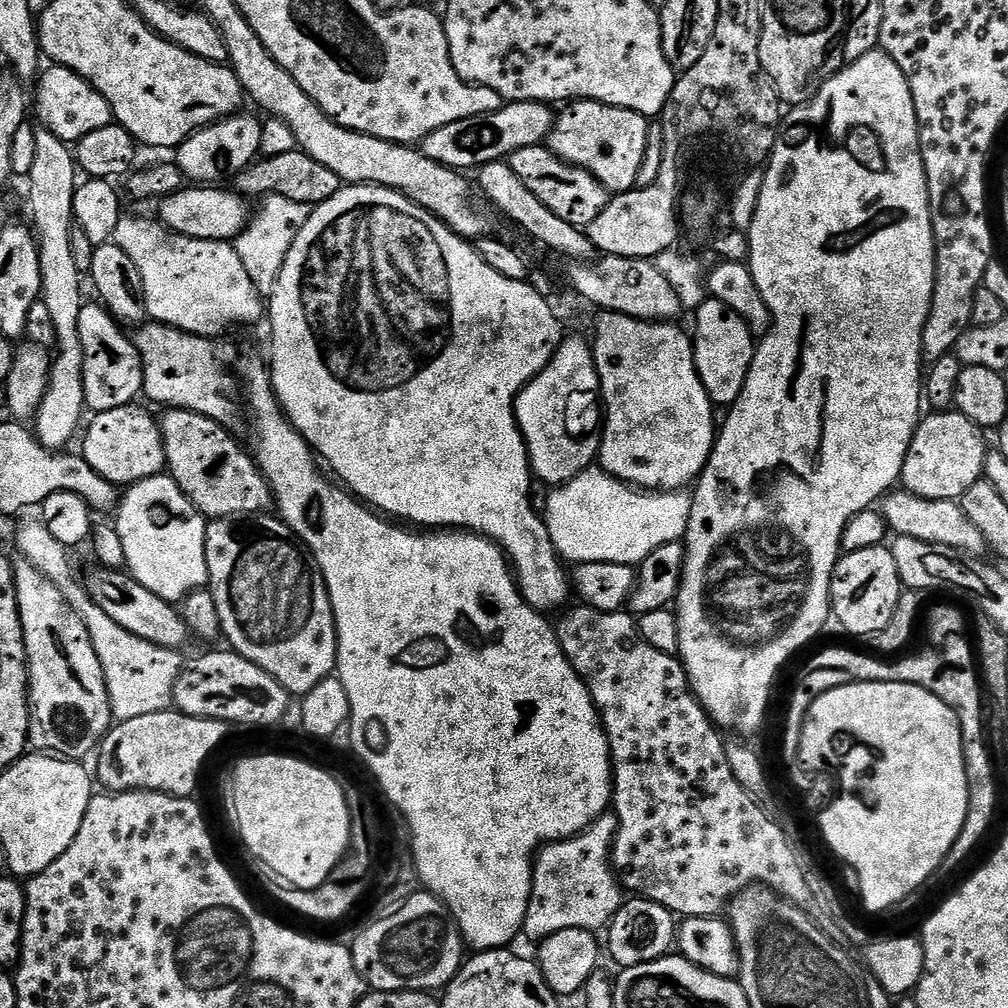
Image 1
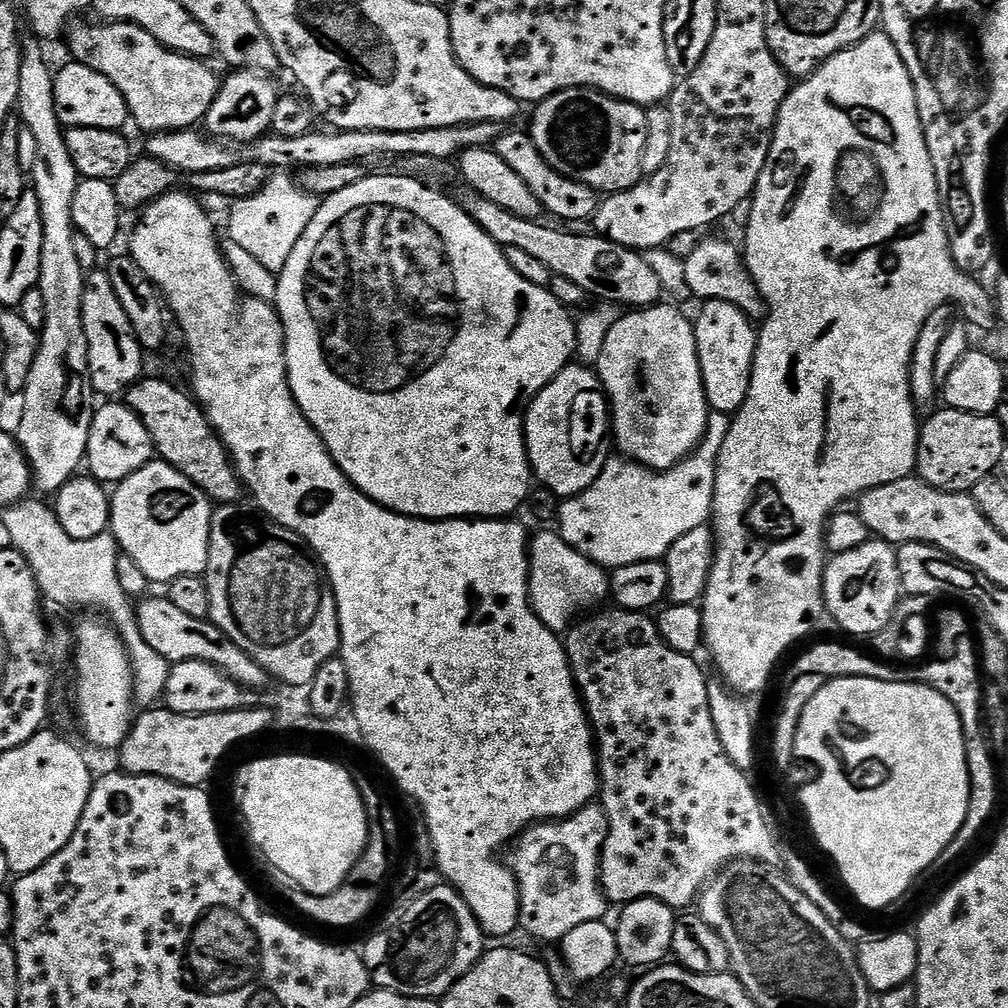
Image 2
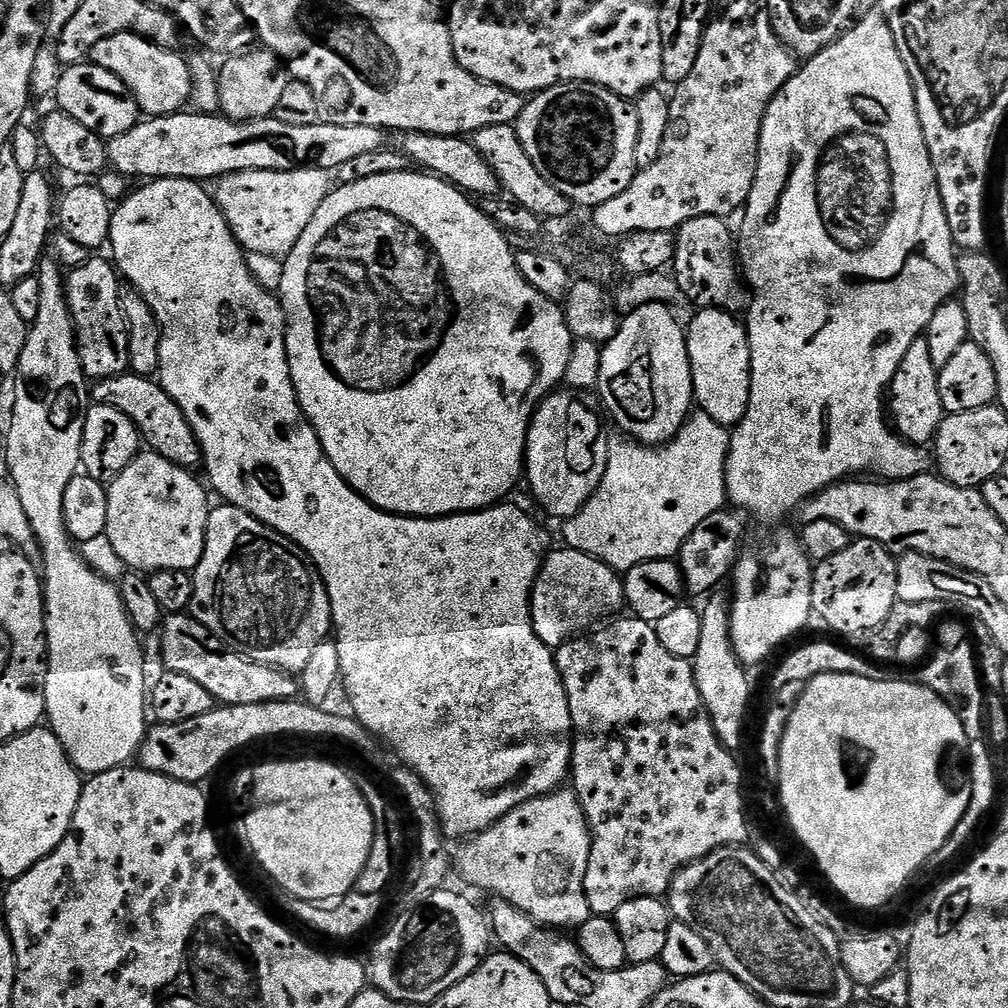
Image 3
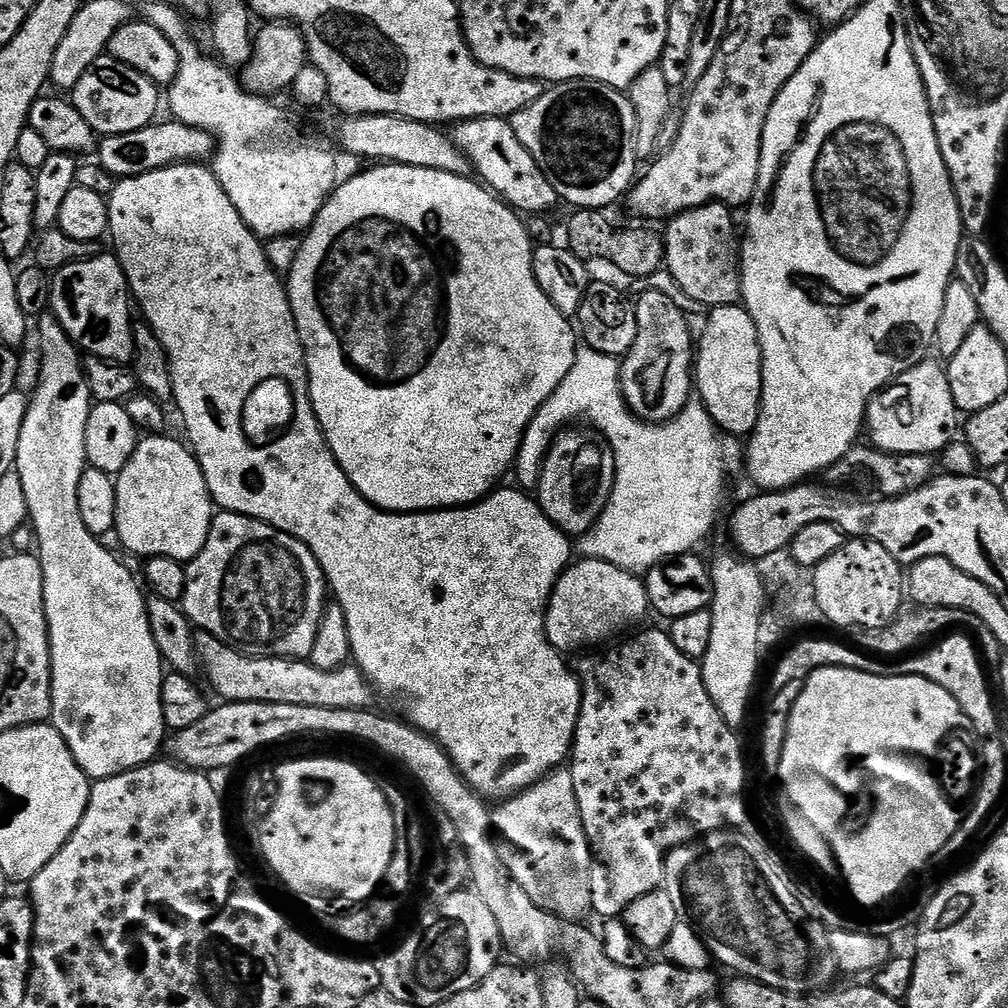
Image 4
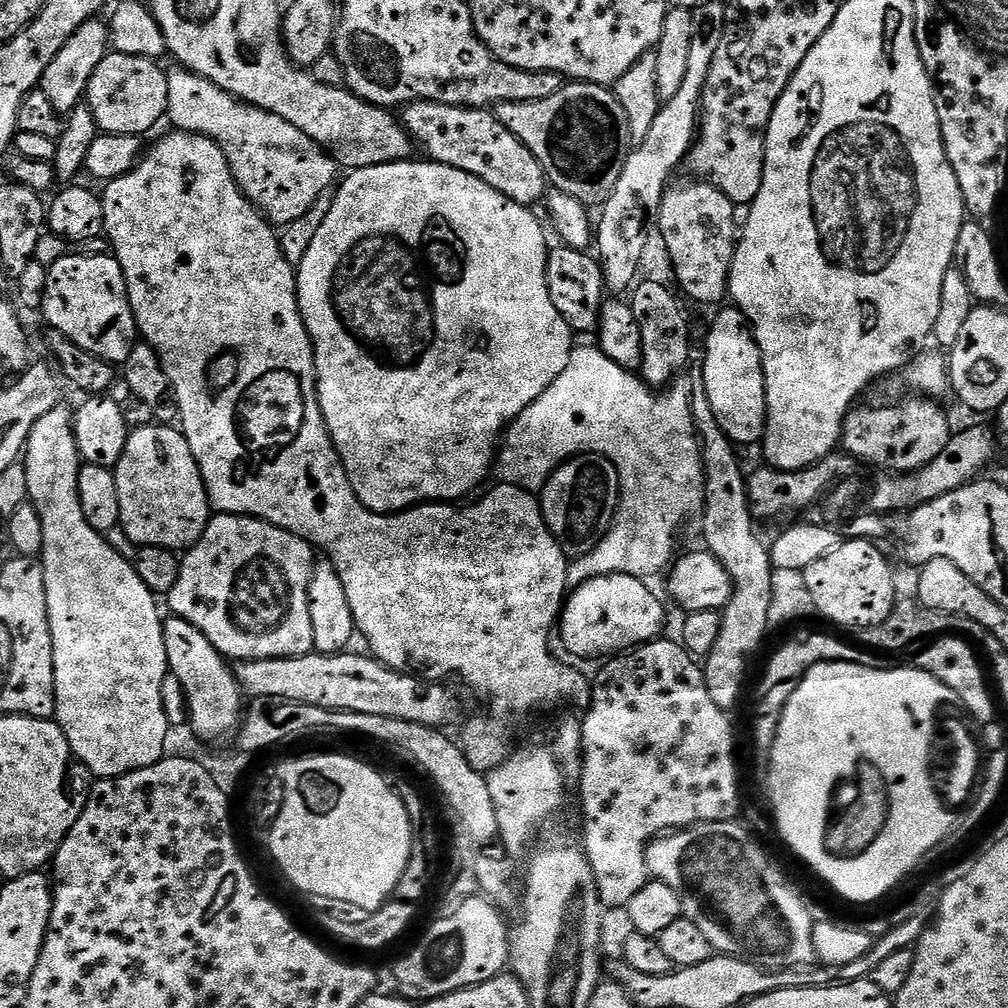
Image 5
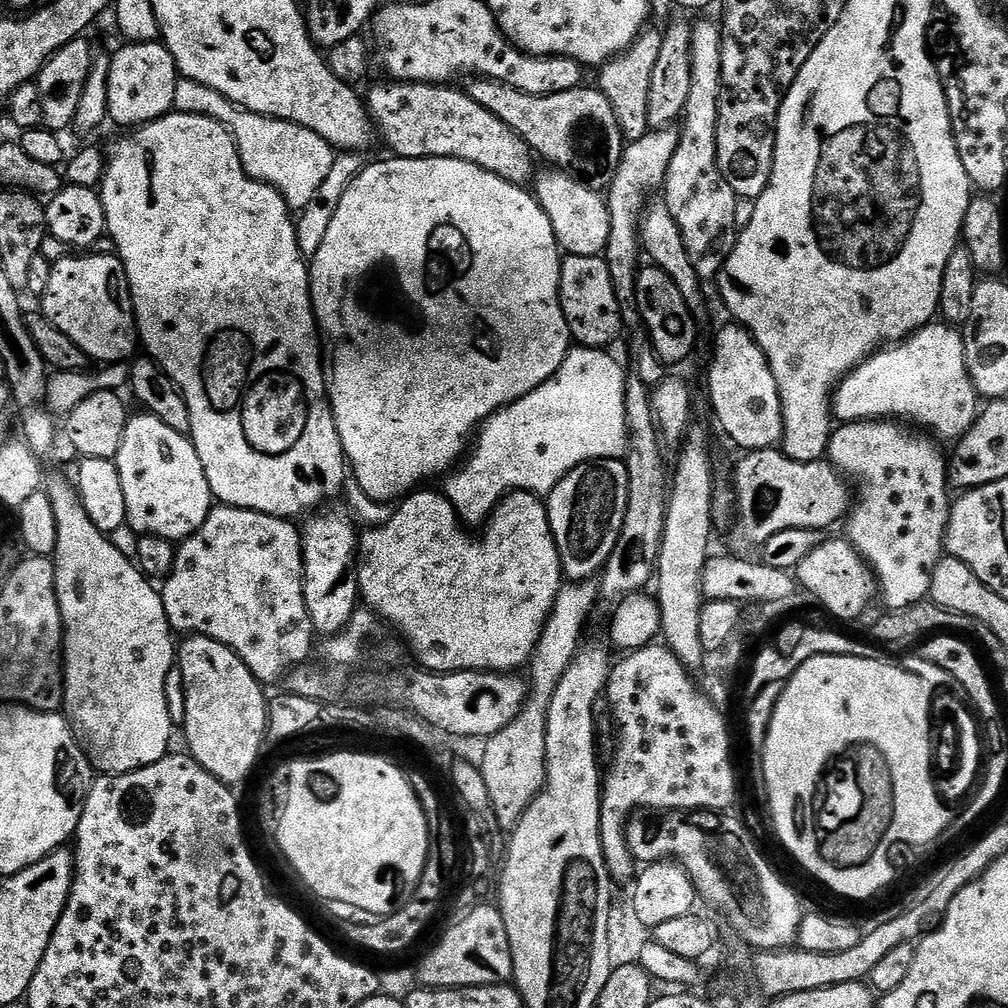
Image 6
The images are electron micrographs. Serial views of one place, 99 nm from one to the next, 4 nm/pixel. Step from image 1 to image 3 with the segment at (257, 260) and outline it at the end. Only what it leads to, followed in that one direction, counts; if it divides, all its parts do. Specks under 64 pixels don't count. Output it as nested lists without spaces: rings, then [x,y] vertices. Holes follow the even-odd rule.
[[[326,168],[235,172],[220,177],[214,195],[245,253],[257,252],[284,258],[296,245],[298,238],[302,238],[302,230],[310,226],[310,218],[318,214],[318,206],[322,206],[332,191],[334,180],[328,176],[331,175]]]

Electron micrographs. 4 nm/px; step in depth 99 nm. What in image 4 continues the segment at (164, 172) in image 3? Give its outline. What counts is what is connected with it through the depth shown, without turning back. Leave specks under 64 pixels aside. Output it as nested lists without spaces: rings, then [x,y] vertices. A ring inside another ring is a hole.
[[[153,122],[147,128],[134,130],[130,134],[103,137],[98,144],[99,165],[115,178],[127,178],[141,176],[171,164],[204,162],[213,155],[214,141],[209,132],[175,122],[160,123]]]

